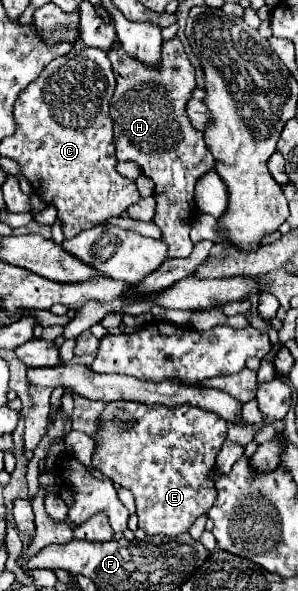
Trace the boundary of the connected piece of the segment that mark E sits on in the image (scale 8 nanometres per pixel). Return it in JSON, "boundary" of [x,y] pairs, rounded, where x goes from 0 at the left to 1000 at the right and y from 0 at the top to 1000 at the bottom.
{"boundary":[[[369,680],[336,704],[336,731],[315,741],[322,761],[309,772],[309,785],[376,816],[430,826],[456,843],[463,860],[463,893],[477,893],[503,907],[597,907],[638,897],[651,880],[678,870],[698,870],[725,846],[718,816],[698,812],[698,802],[718,795],[725,768],[758,745],[765,714],[745,711],[725,697],[604,684],[597,690],[570,690],[550,684],[477,684],[477,680]]]}

